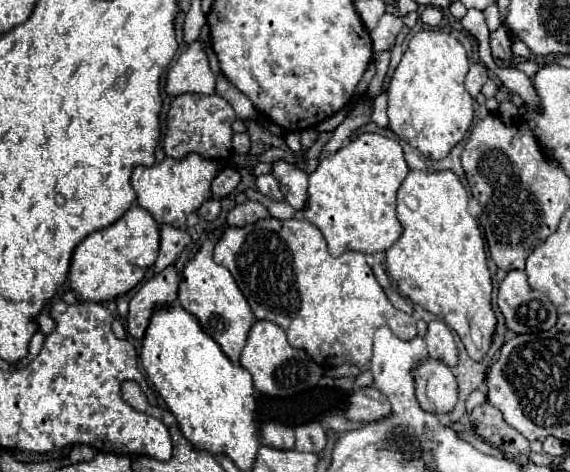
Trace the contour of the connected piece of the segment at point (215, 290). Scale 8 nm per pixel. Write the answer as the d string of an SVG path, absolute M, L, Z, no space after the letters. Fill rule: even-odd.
M227 224L219 226L203 242L201 250L185 264L177 300L181 306L185 306L185 310L189 310L189 314L197 314L197 320L201 322L201 326L205 326L205 332L221 346L221 350L225 350L225 356L231 362L239 362L241 350L247 342L247 334L253 328L253 322L257 322L257 320L255 320L247 300L243 298L241 290L237 288L233 276L229 274L229 270L225 270L223 266L213 262L213 246L217 244L217 238L221 238L225 228L227 228Z

